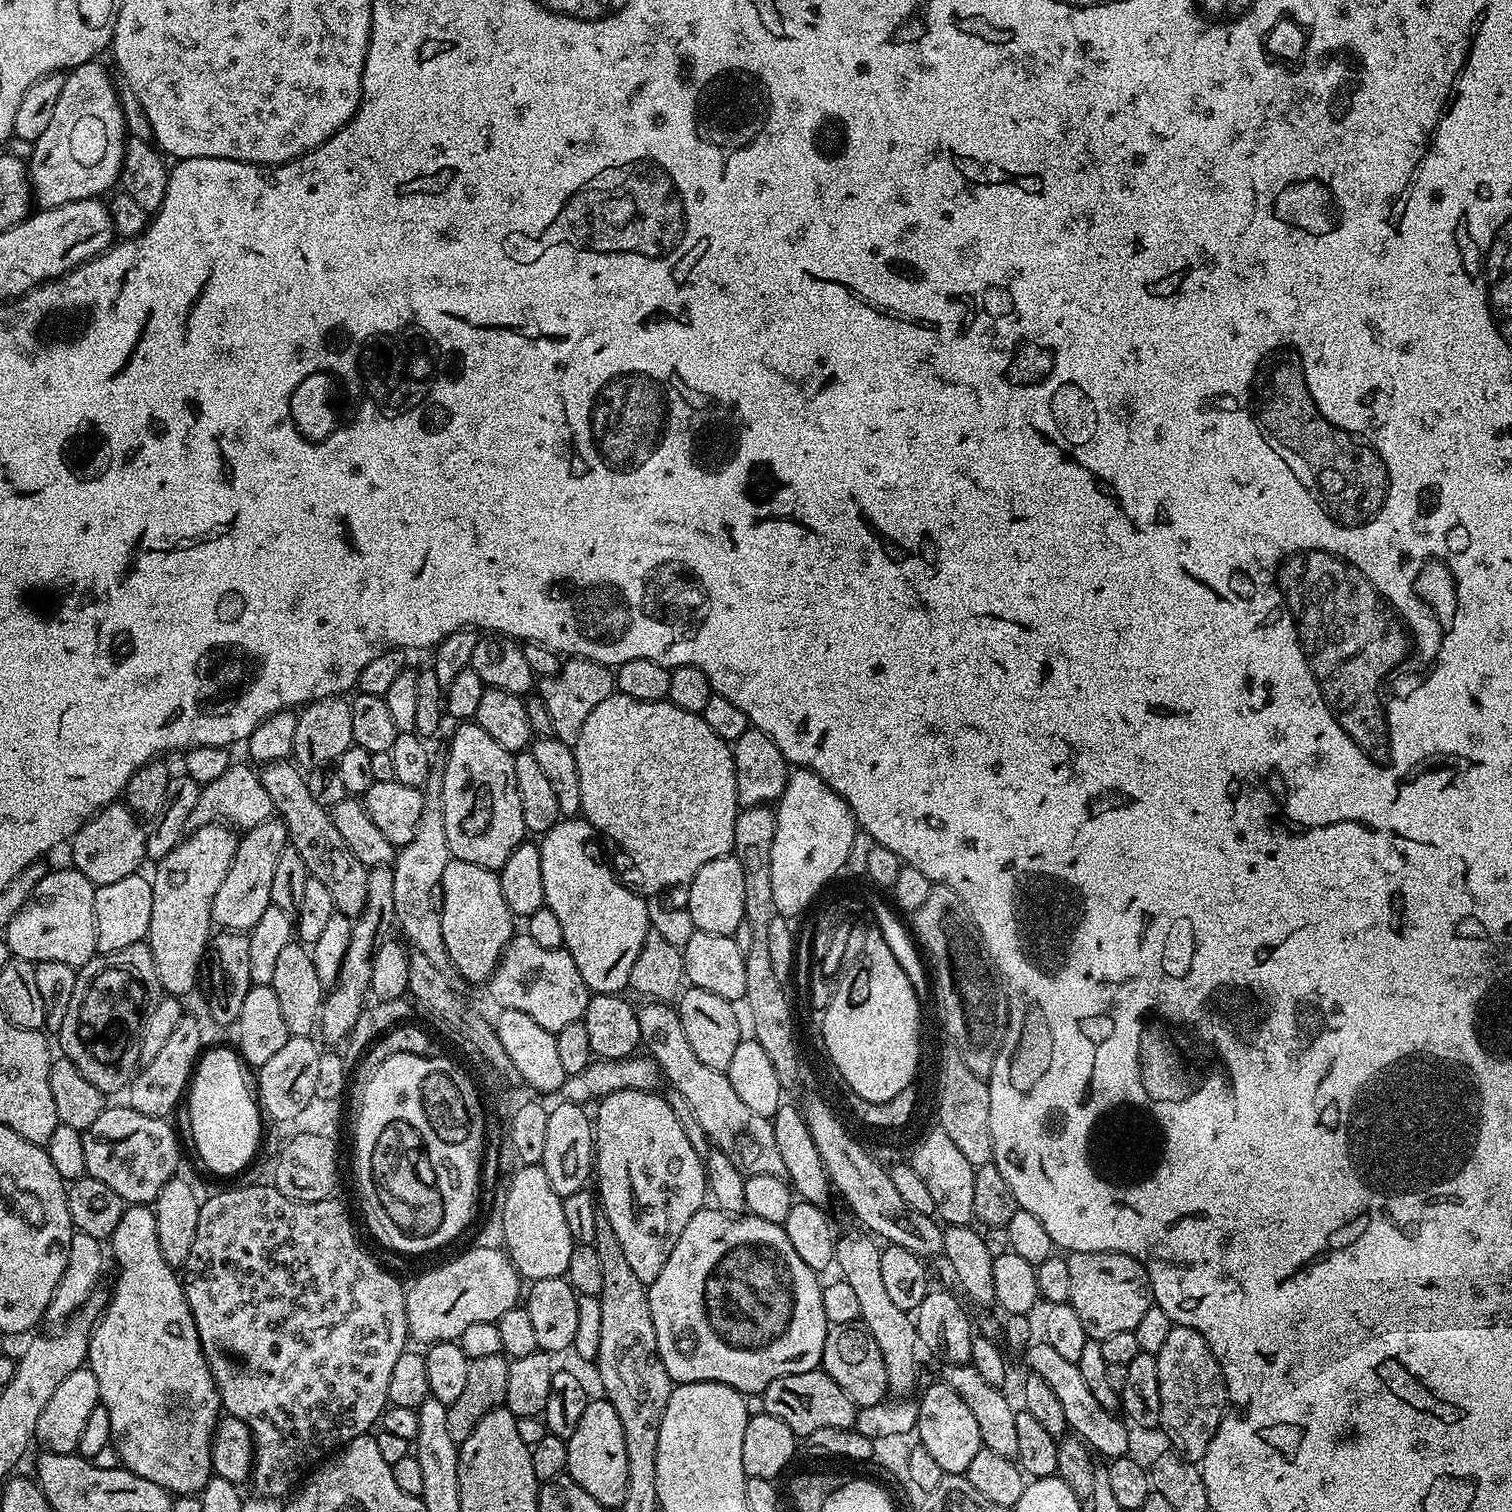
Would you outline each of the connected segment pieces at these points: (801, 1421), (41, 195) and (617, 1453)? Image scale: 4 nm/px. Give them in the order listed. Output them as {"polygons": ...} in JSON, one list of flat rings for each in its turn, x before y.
{"polygons":[[[823,1370,806,1374,790,1374,786,1378,778,1378,766,1386,762,1393,763,1411,769,1412,774,1418,782,1418,786,1426,797,1438,807,1438,814,1430,823,1428,850,1428,855,1425,856,1404]],[[100,62,79,64,64,76,62,94,54,106,54,115,46,126,42,138,32,145,32,154,26,160,28,174,32,181,32,195,41,209,66,206,66,202,95,200,117,187,124,161,126,129,120,93,117,85,112,85,112,76]],[[607,1398,589,1399,578,1426,568,1439,568,1467,566,1475,574,1478,590,1498,600,1503,601,1509,619,1509,626,1498,628,1474,626,1472,626,1438,622,1435,622,1421,618,1419,618,1410]]]}

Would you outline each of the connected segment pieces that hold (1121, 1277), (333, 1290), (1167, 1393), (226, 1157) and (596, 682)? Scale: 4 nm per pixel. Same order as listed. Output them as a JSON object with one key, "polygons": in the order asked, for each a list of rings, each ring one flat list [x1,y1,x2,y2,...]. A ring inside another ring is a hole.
{"polygons":[[[1069,1252,1070,1298,1068,1303,1078,1310,1082,1330,1089,1338,1101,1340,1121,1330,1135,1332,1142,1314,1153,1307,1152,1283,1143,1263,1121,1252]],[[268,1183,248,1184,245,1188,228,1188,209,1200,205,1199,198,1214,198,1234,194,1238,194,1246,190,1246,190,1258,183,1267,182,1283,204,1357,210,1366,212,1377,216,1380,216,1388,220,1391,223,1411,246,1422,246,1426,252,1431,254,1463,250,1484,256,1487,255,1491,259,1495,287,1497,305,1479,306,1474,311,1473,325,1457,343,1448,354,1438,373,1431,384,1409,389,1407,388,1391,394,1362,398,1362,398,1358,410,1344,404,1301,406,1288,364,1253,363,1246,356,1241,356,1236,352,1233,352,1220,348,1217,347,1210,336,1198,303,1204,286,1198,286,1194,282,1194]],[[1174,1326,1162,1350,1154,1355,1158,1362,1158,1394,1162,1398,1159,1431,1172,1443,1171,1451,1198,1462,1206,1454,1206,1446,1210,1446,1210,1438,1214,1438,1229,1407,1222,1370,1204,1336,1192,1328]],[[232,1046,210,1048,196,1061,186,1093,188,1128,201,1162,216,1176,236,1176,256,1156,262,1109,253,1081,252,1084,248,1081,249,1065,244,1063,239,1051]],[[568,658,563,661,558,674,543,677,538,684,538,695,546,702,546,710,550,710,550,726,552,735,564,744,576,745,578,734,582,734,582,726,586,718,598,706,598,702,606,702,614,694,614,672,607,664,599,664,593,660]]]}

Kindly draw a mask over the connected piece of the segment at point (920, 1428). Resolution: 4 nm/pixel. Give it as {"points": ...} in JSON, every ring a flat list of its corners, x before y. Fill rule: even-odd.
{"points":[[943,1382,932,1384,924,1392,924,1397,919,1397,918,1407,920,1413,916,1419,915,1431,920,1432,919,1447,930,1450,934,1462,942,1466,946,1474,967,1473,974,1454,982,1447,978,1434,978,1422,974,1414,970,1414,966,1402,950,1390,950,1386]]}

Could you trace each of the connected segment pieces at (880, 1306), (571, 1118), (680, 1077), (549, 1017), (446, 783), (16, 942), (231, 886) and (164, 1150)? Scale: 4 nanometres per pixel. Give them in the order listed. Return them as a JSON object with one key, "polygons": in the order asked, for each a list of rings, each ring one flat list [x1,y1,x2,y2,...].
{"polygons":[[[848,1232,844,1237,841,1235,837,1239,835,1263,838,1268,840,1264,839,1275,846,1282,850,1282,850,1287,858,1297,858,1310,863,1327,868,1329,874,1342,878,1342,878,1350,882,1350,889,1393,896,1398,908,1398,916,1388,916,1321,890,1299,885,1289,880,1268,881,1245,871,1235,860,1232]],[[556,1102,551,1105,548,1113,549,1122,546,1129,546,1150,542,1154,542,1167,544,1176,550,1178,552,1191,559,1194,561,1198,585,1191,589,1187,594,1176,594,1120,587,1114,588,1110,582,1104,566,1104]],[[644,1002,638,1008,638,1022,643,1047,658,1062,663,1079,672,1083,671,1091,682,1094,682,1098,690,1102,702,1130,706,1130,711,1147,726,1154,726,1158,745,1177,756,1174,784,1176,782,1154,778,1150,778,1142,774,1142,771,1119,754,1114,754,1110,738,1098,734,1086,730,1086,727,1072,705,1066,695,1056,686,1038,686,1030,682,1030,679,1011,668,1002]],[[527,934,513,935,506,945,492,974,490,987,501,1009,522,1010,522,1014,530,1014,542,1030,553,1034,583,1021,590,995,567,948,546,950,546,946,538,946]],[[464,722,457,728,460,729,453,734,448,744,448,757,444,760,442,786,438,793,438,803,444,812,448,850,457,860,498,870,506,858,514,854,519,844,526,840,526,829,522,822,522,798,514,778,513,753,498,746,498,742,494,742,494,738,490,738,490,734,486,734,486,730,482,730,475,722]],[[65,866,50,870,38,882,32,897,14,914,6,929,8,948,13,956,23,960,42,962,66,962,66,966,79,970,96,950,96,919,94,918,94,894,97,885,91,884,79,870]],[[273,818,262,822,258,826,247,829,239,837,234,854,234,862,230,862,230,874,222,881,218,894,214,894,214,906,212,907,212,923,217,929,230,932,251,932,252,927,262,918,262,914,272,904,272,887,274,886,274,869,278,866,278,858,282,850,289,847,288,831,283,820]],[[130,1106,124,1108,105,1107,94,1126,84,1133,82,1147,86,1150,86,1173,106,1182,114,1194,124,1199,125,1205,155,1205,158,1194,166,1182,176,1175,180,1164,180,1144,176,1132,167,1119,147,1116]]]}

